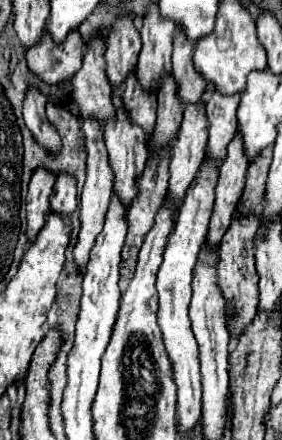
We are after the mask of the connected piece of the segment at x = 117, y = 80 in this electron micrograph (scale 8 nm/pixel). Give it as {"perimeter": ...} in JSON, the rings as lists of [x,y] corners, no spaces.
{"perimeter":[[[123,16],[113,26],[105,50],[107,78],[113,90],[121,92],[125,80],[137,70],[139,52],[141,52],[141,34],[133,22],[133,16]]]}

